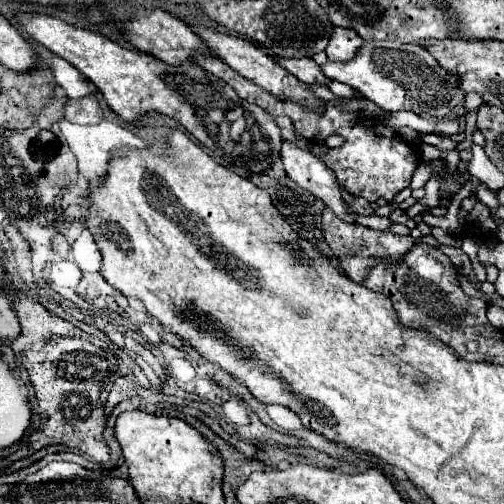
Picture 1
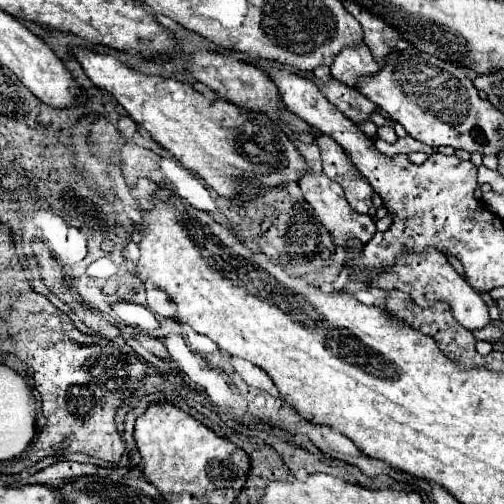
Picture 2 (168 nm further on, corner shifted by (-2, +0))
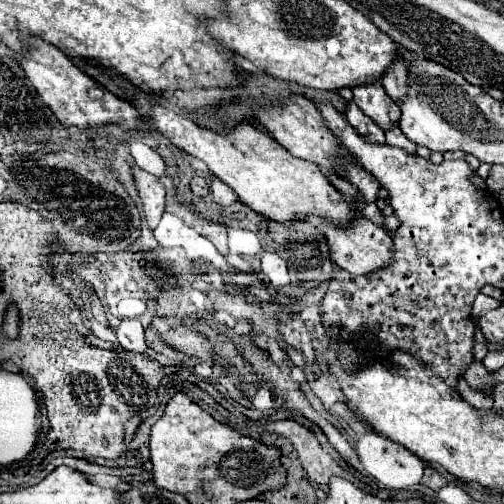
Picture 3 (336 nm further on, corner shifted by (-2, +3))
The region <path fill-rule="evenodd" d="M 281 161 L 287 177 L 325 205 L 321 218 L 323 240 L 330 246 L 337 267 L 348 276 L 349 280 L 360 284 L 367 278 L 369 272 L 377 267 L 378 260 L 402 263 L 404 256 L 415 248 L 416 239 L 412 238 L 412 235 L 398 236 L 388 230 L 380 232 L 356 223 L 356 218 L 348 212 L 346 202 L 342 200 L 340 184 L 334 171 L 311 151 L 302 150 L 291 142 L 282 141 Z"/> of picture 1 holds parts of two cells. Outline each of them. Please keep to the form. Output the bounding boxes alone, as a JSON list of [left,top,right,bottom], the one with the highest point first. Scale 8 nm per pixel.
[[281,141,356,223],[322,207,416,284]]

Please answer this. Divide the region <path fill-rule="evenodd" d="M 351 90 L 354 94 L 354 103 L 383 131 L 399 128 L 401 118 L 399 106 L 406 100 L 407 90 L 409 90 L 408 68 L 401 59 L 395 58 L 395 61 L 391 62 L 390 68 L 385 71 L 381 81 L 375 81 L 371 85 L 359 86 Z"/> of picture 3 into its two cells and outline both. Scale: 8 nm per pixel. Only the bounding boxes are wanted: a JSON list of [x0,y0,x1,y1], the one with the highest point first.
[[381,58,408,106],[352,81,401,131]]

